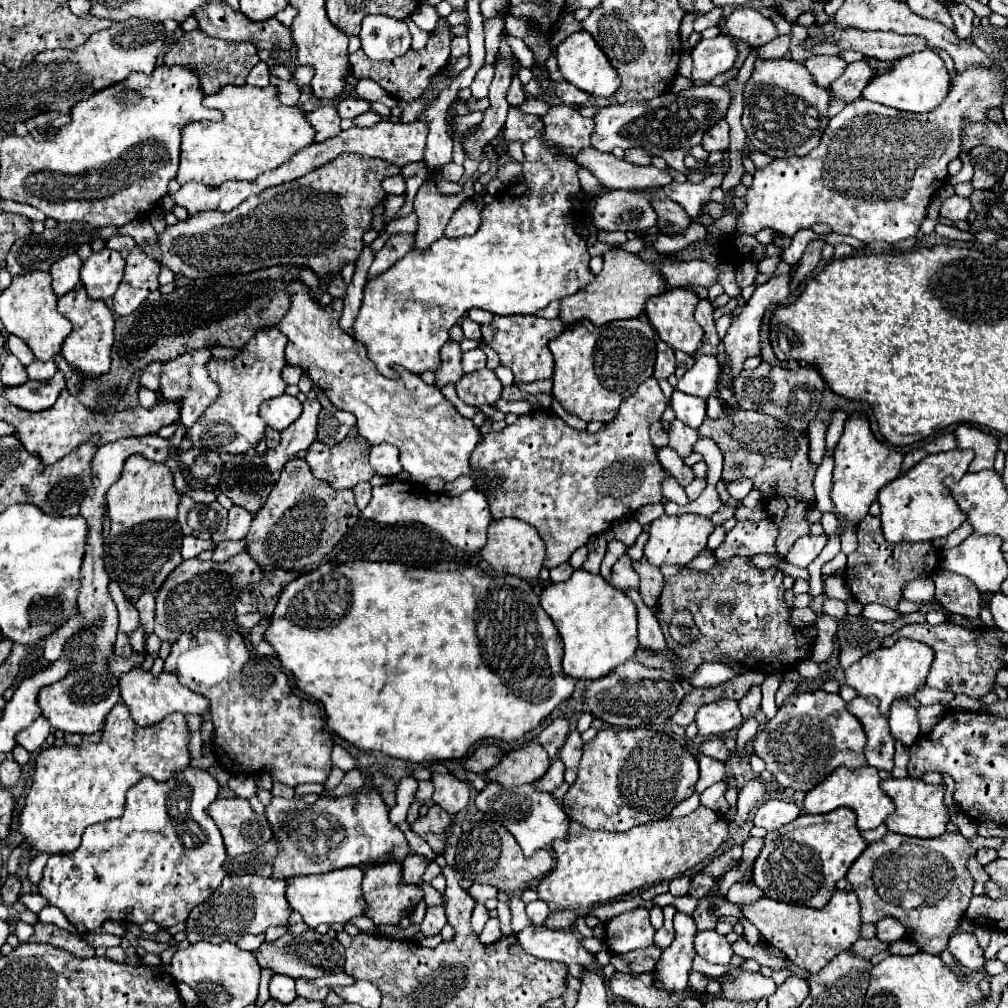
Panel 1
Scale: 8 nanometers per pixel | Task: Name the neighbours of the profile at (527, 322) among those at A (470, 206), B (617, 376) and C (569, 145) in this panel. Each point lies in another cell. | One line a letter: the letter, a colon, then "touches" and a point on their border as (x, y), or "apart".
A: apart
B: touches (550, 351)
C: touches (515, 314)

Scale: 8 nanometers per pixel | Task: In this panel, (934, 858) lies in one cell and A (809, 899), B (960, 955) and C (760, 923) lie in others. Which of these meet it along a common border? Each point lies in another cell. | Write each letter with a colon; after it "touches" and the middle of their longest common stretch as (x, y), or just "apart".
A: touches (855, 860)
B: touches (949, 939)
C: touches (859, 905)

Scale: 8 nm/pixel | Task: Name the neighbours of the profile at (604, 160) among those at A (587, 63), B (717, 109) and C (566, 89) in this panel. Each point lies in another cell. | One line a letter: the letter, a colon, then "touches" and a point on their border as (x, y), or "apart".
A: apart
B: touches (600, 150)
C: apart

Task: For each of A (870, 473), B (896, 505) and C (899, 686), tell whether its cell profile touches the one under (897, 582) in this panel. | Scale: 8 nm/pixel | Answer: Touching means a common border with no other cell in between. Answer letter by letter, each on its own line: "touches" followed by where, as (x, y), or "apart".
A: touches (867, 512)
B: touches (886, 538)
C: apart

